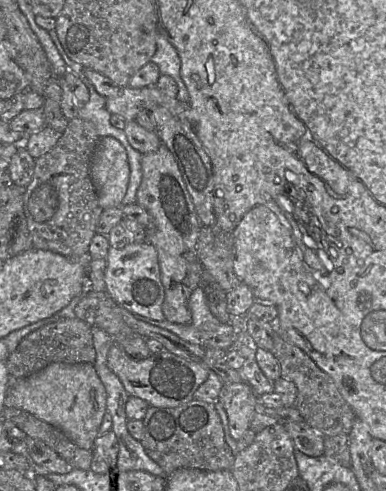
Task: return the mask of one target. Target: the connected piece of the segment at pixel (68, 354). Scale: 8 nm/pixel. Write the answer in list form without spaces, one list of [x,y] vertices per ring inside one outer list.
[[[60,318],[23,337],[15,350],[8,354],[5,363],[14,380],[28,377],[54,362],[93,364],[95,357],[91,327],[78,318]]]

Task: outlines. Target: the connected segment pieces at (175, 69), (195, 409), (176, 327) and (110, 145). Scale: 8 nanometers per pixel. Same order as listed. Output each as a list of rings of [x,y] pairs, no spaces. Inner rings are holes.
[[[158,31],[156,52],[151,60],[154,62],[161,74],[170,76],[176,83],[178,95],[181,102],[189,102],[189,94],[182,79],[181,59],[175,47],[170,41]]]
[[[191,400],[173,408],[149,406],[143,419],[141,444],[146,454],[170,475],[180,468],[231,471],[235,455],[225,441],[221,419],[214,404]]]
[[[199,285],[191,293],[188,306],[191,322],[186,325],[171,323],[167,320],[156,321],[138,314],[134,314],[134,317],[170,331],[179,338],[201,347],[205,347],[205,343],[214,337],[235,332],[233,324],[223,324],[211,313],[205,294]]]
[[[100,138],[92,157],[90,176],[100,207],[120,207],[127,192],[130,167],[127,152],[117,139]]]

